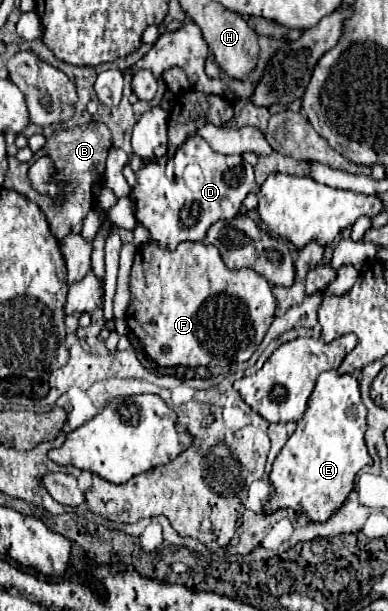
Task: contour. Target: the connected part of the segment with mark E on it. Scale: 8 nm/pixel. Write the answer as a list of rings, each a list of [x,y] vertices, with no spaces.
[[[336,370],[322,372],[318,376],[314,392],[308,398],[304,418],[298,422],[296,432],[288,438],[284,450],[276,456],[272,464],[270,482],[274,484],[274,496],[268,500],[264,510],[272,514],[280,508],[290,508],[296,514],[304,514],[310,522],[326,522],[352,492],[354,476],[358,474],[358,470],[366,464],[372,464],[372,458],[364,444],[364,432],[366,432],[366,406],[362,404],[356,378],[352,378],[350,374],[338,374]]]

